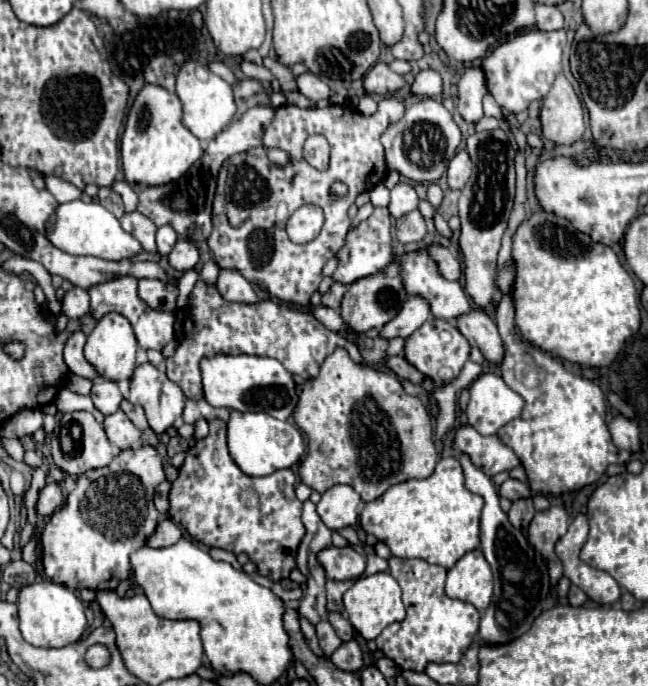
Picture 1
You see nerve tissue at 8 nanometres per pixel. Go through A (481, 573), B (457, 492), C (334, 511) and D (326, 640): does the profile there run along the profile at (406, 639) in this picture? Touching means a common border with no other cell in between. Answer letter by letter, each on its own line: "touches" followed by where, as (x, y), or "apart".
A: touches (458, 599)
B: touches (421, 559)
C: apart
D: apart

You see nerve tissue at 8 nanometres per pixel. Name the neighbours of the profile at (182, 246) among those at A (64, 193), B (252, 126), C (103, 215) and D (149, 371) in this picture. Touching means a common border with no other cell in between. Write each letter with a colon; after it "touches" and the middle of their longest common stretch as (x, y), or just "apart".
A: apart
B: touches (188, 239)
C: apart
D: apart

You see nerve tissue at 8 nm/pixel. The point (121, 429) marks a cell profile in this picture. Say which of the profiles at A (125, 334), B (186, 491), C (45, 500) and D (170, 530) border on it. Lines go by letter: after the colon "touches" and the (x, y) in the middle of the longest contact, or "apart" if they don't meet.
A: apart
B: apart
C: apart
D: apart

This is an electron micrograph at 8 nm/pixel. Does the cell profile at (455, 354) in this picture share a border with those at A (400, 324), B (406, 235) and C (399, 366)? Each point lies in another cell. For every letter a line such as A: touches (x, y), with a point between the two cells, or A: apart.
A: touches (419, 327)
B: apart
C: touches (413, 365)

